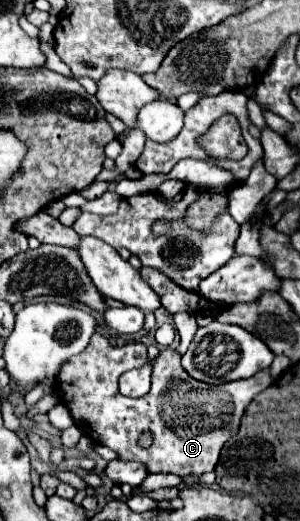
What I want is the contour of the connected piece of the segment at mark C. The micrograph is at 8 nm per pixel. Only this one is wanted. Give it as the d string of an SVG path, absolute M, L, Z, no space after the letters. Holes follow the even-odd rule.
M94 333L82 355L76 355L62 367L56 389L76 427L82 429L84 435L88 433L94 443L116 451L120 459L140 461L146 465L148 473L172 473L178 477L208 473L214 471L224 443L238 433L244 409L254 395L272 383L272 377L268 369L262 369L248 379L208 385L186 375L180 357L182 355L176 349L160 349L158 357L152 359L150 391L136 399L124 397L118 391L118 377L150 363L146 345L128 343L124 347L112 347L100 333ZM144 433L152 433L152 445L148 449L138 445L138 439Z

